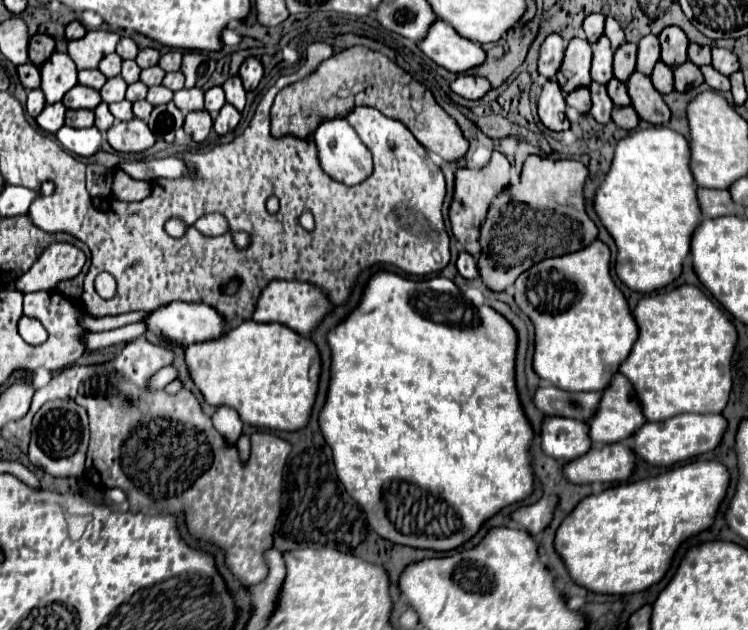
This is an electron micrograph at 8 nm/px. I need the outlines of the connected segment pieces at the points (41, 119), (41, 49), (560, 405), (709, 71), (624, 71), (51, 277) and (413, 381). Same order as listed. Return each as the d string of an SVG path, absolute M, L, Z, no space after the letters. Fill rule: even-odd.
M58 102L58 104L48 104L46 110L36 118L36 122L42 130L56 134L64 126L64 118L66 118L66 108Z
M34 34L32 40L30 40L30 60L36 64L36 66L42 66L54 52L54 40L46 34Z
M544 382L534 396L534 404L546 416L564 416L574 420L594 418L600 400L602 400L600 392L568 392L548 382Z
M702 66L700 70L702 70L702 74L704 74L706 84L708 84L712 90L718 90L718 92L728 92L728 90L730 90L730 80L728 80L728 76L716 72L712 66Z
M626 42L624 46L620 46L616 50L616 58L614 58L614 76L620 82L628 82L628 78L632 76L632 72L636 70L636 52L638 46Z
M56 242L44 250L44 254L34 262L18 282L16 289L23 294L36 291L51 291L56 284L80 274L86 256L80 248Z
M378 272L370 278L360 306L328 334L332 348L332 382L326 398L326 406L320 412L320 428L328 446L332 446L336 474L348 494L366 510L370 526L386 540L412 548L428 548L434 552L450 552L472 540L482 524L498 514L502 508L526 500L534 492L534 470L530 460L530 444L534 430L524 414L518 390L516 390L516 328L492 306L472 306L460 288L444 276L428 280L406 280L392 272Z

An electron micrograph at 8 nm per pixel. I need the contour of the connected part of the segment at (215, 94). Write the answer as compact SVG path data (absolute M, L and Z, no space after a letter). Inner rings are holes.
M214 86L214 88L210 88L210 90L206 92L206 110L210 112L212 118L218 116L218 112L220 112L220 108L222 108L224 104L226 104L226 100L224 100L224 90L222 90L220 86Z

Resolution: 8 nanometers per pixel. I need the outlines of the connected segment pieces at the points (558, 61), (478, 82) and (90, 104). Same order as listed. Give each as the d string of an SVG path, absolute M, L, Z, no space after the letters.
M552 34L544 40L542 50L540 50L540 60L538 60L538 72L546 80L554 80L556 72L562 66L564 60L564 40L558 34Z
M460 74L450 86L452 86L452 90L456 94L460 94L460 96L464 96L468 100L480 100L480 98L484 98L492 90L490 82L486 82L484 78L466 76L466 74Z
M76 84L62 100L62 104L66 108L72 108L72 110L94 110L98 104L102 102L100 98L100 92L94 90L94 88L88 88L88 86L82 86L82 84Z

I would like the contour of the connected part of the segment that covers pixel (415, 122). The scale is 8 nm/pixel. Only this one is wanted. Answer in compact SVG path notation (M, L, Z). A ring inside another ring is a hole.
M352 46L348 50L342 50L340 54L334 54L332 58L320 64L320 70L316 70L316 74L310 74L308 78L280 90L270 112L272 114L270 130L274 138L282 138L290 134L304 140L316 132L322 120L344 118L352 108L358 106L376 108L382 114L404 122L424 148L442 156L446 162L454 162L466 156L468 140L464 138L462 128L452 116L446 114L444 108L440 108L432 92L424 84L416 82L408 72L404 72L390 58L366 46Z

